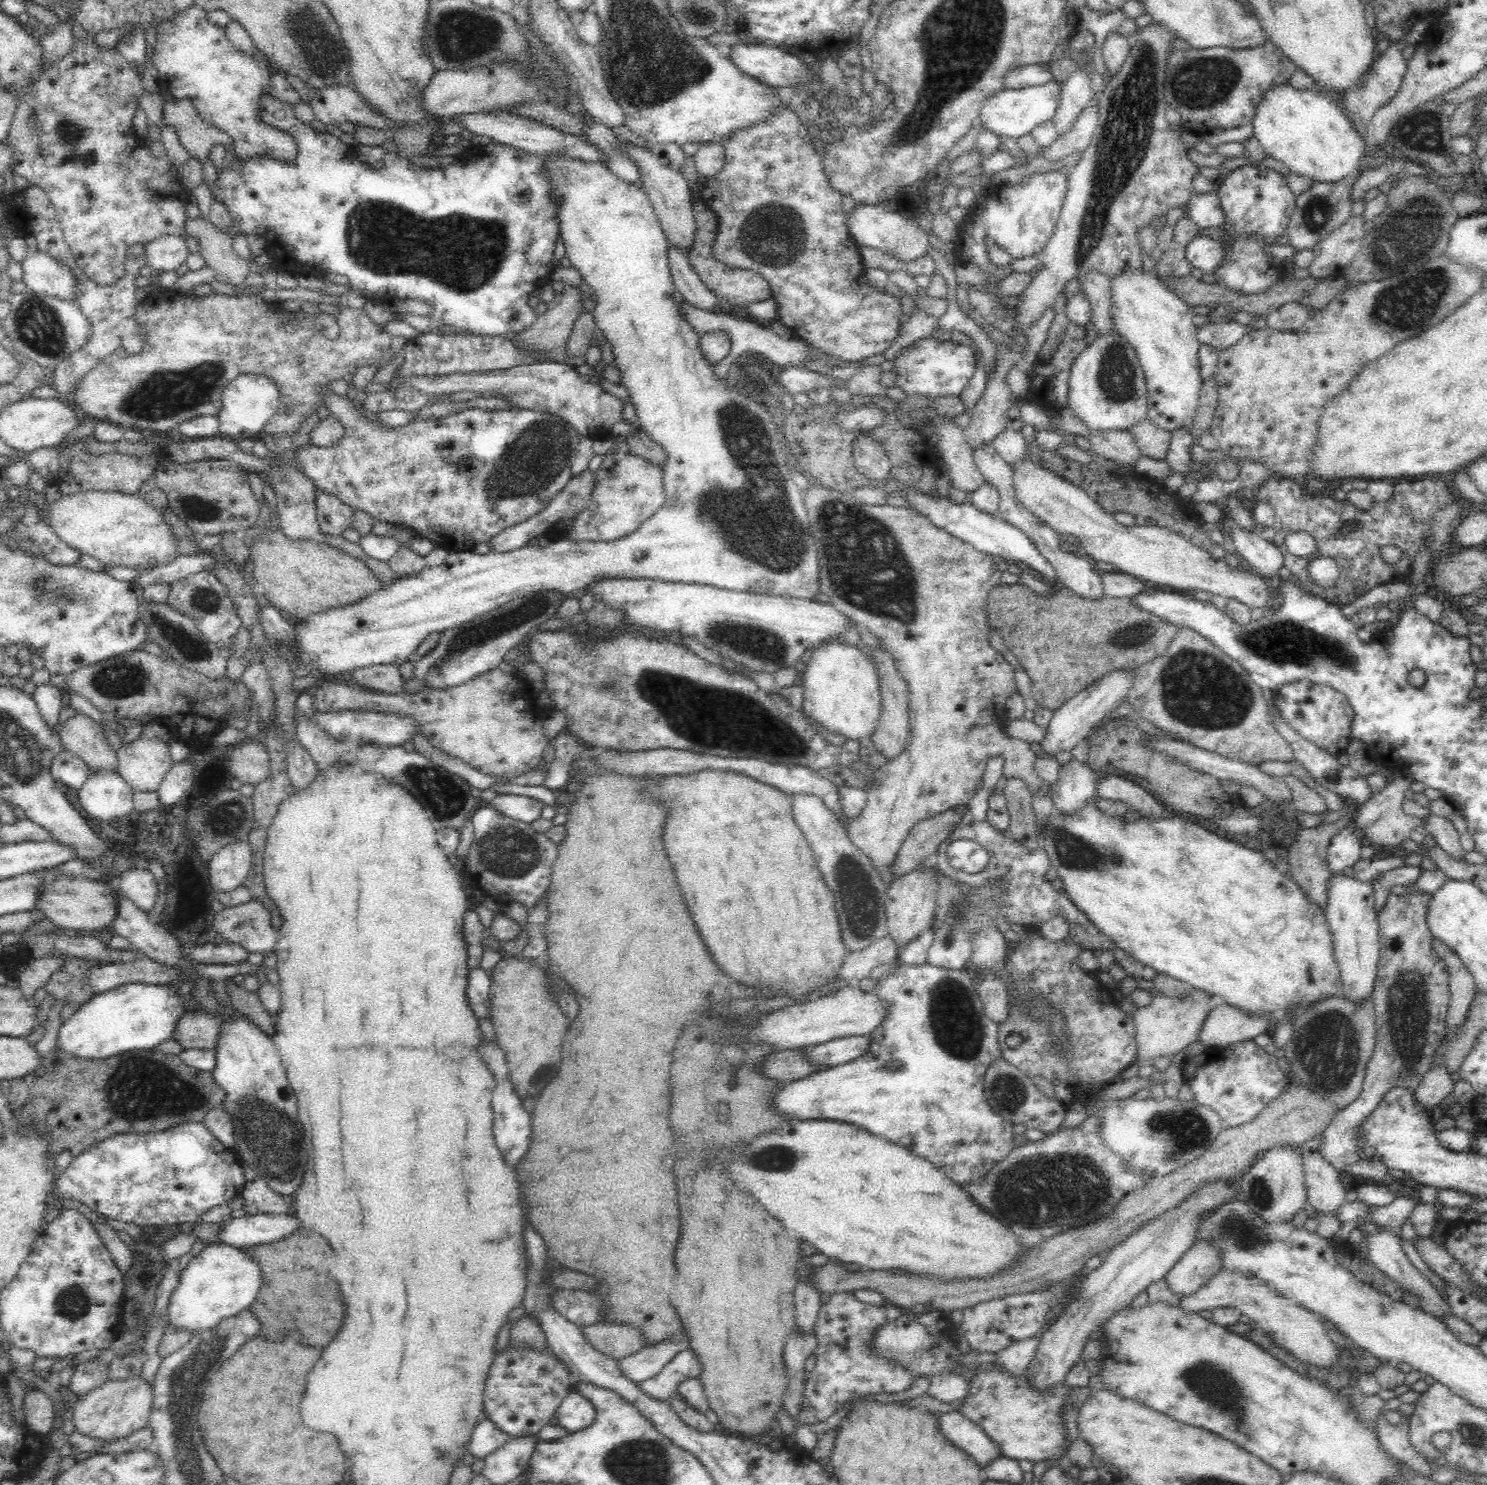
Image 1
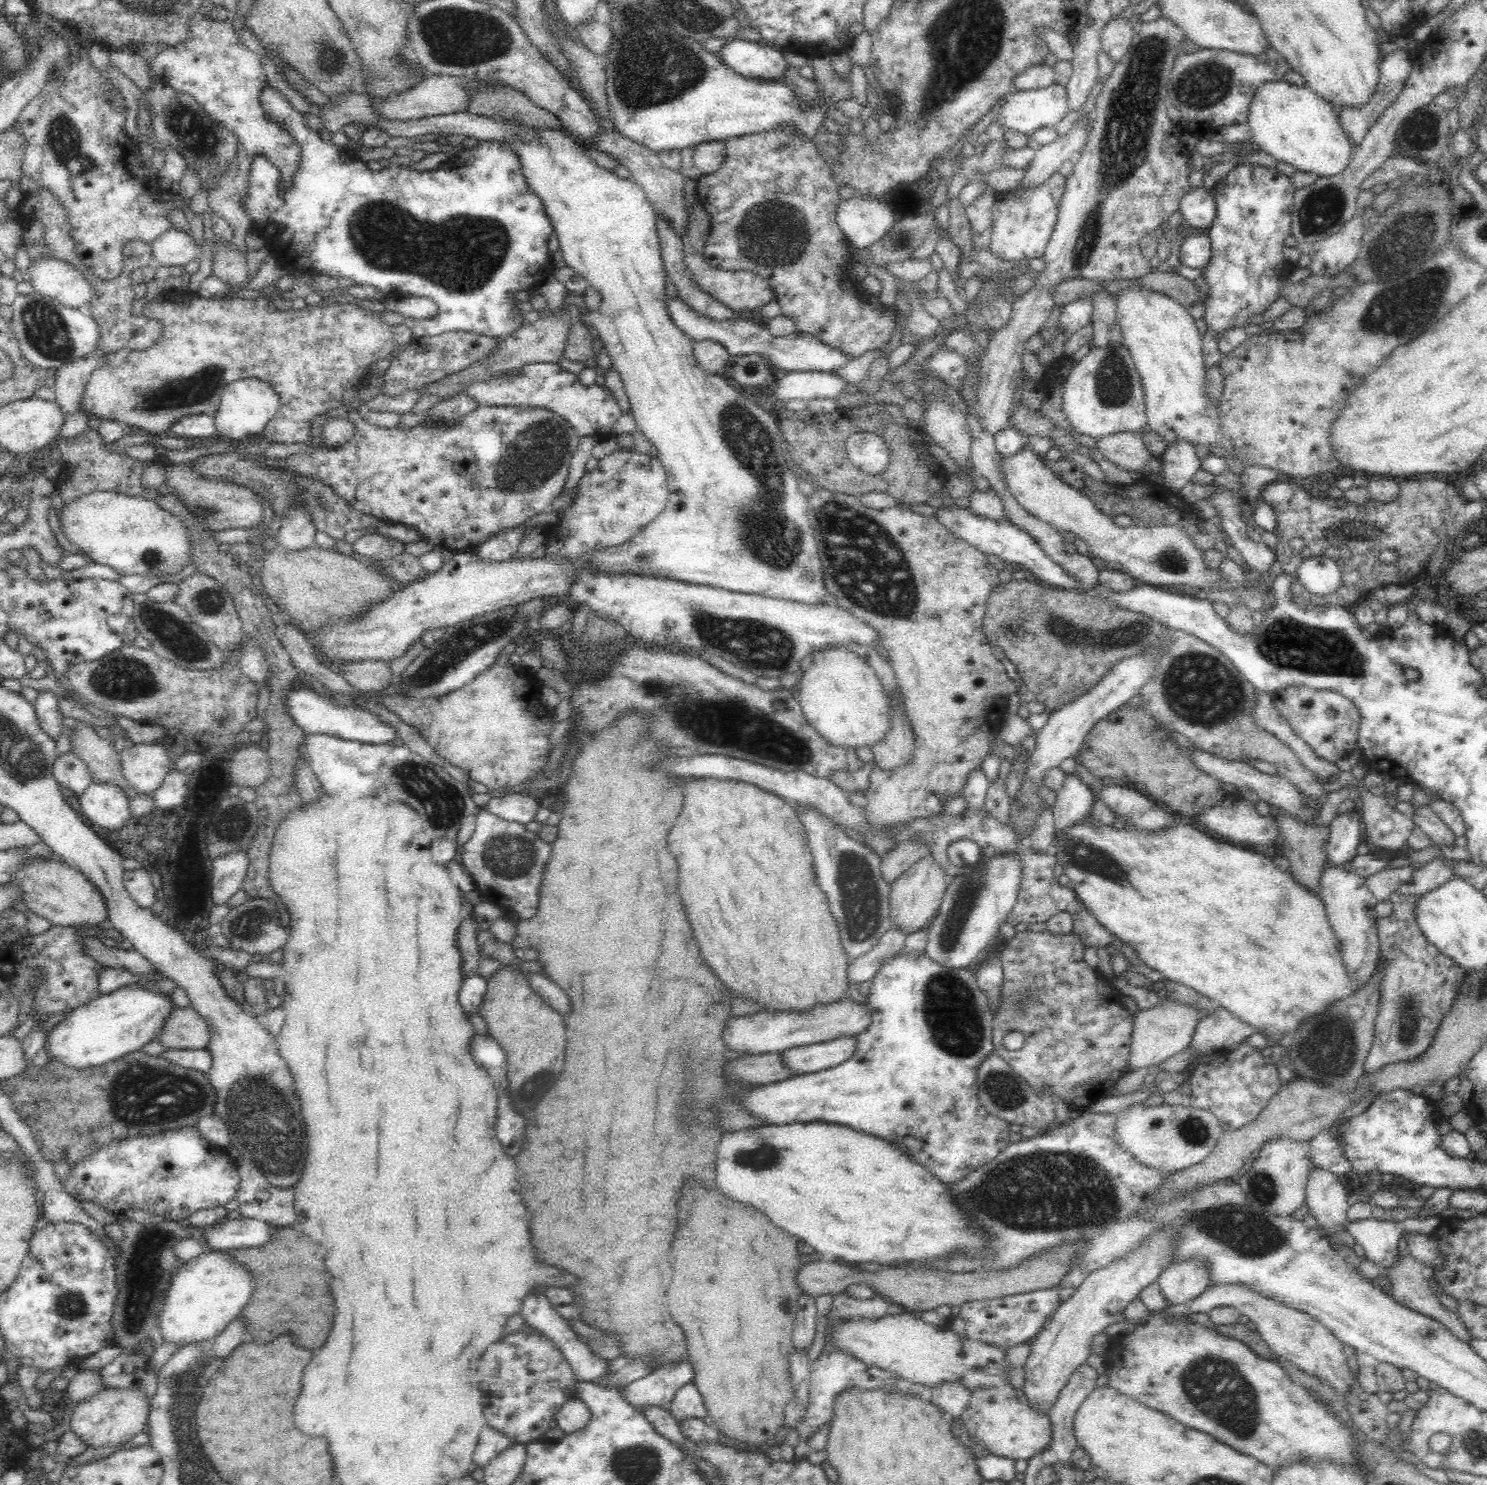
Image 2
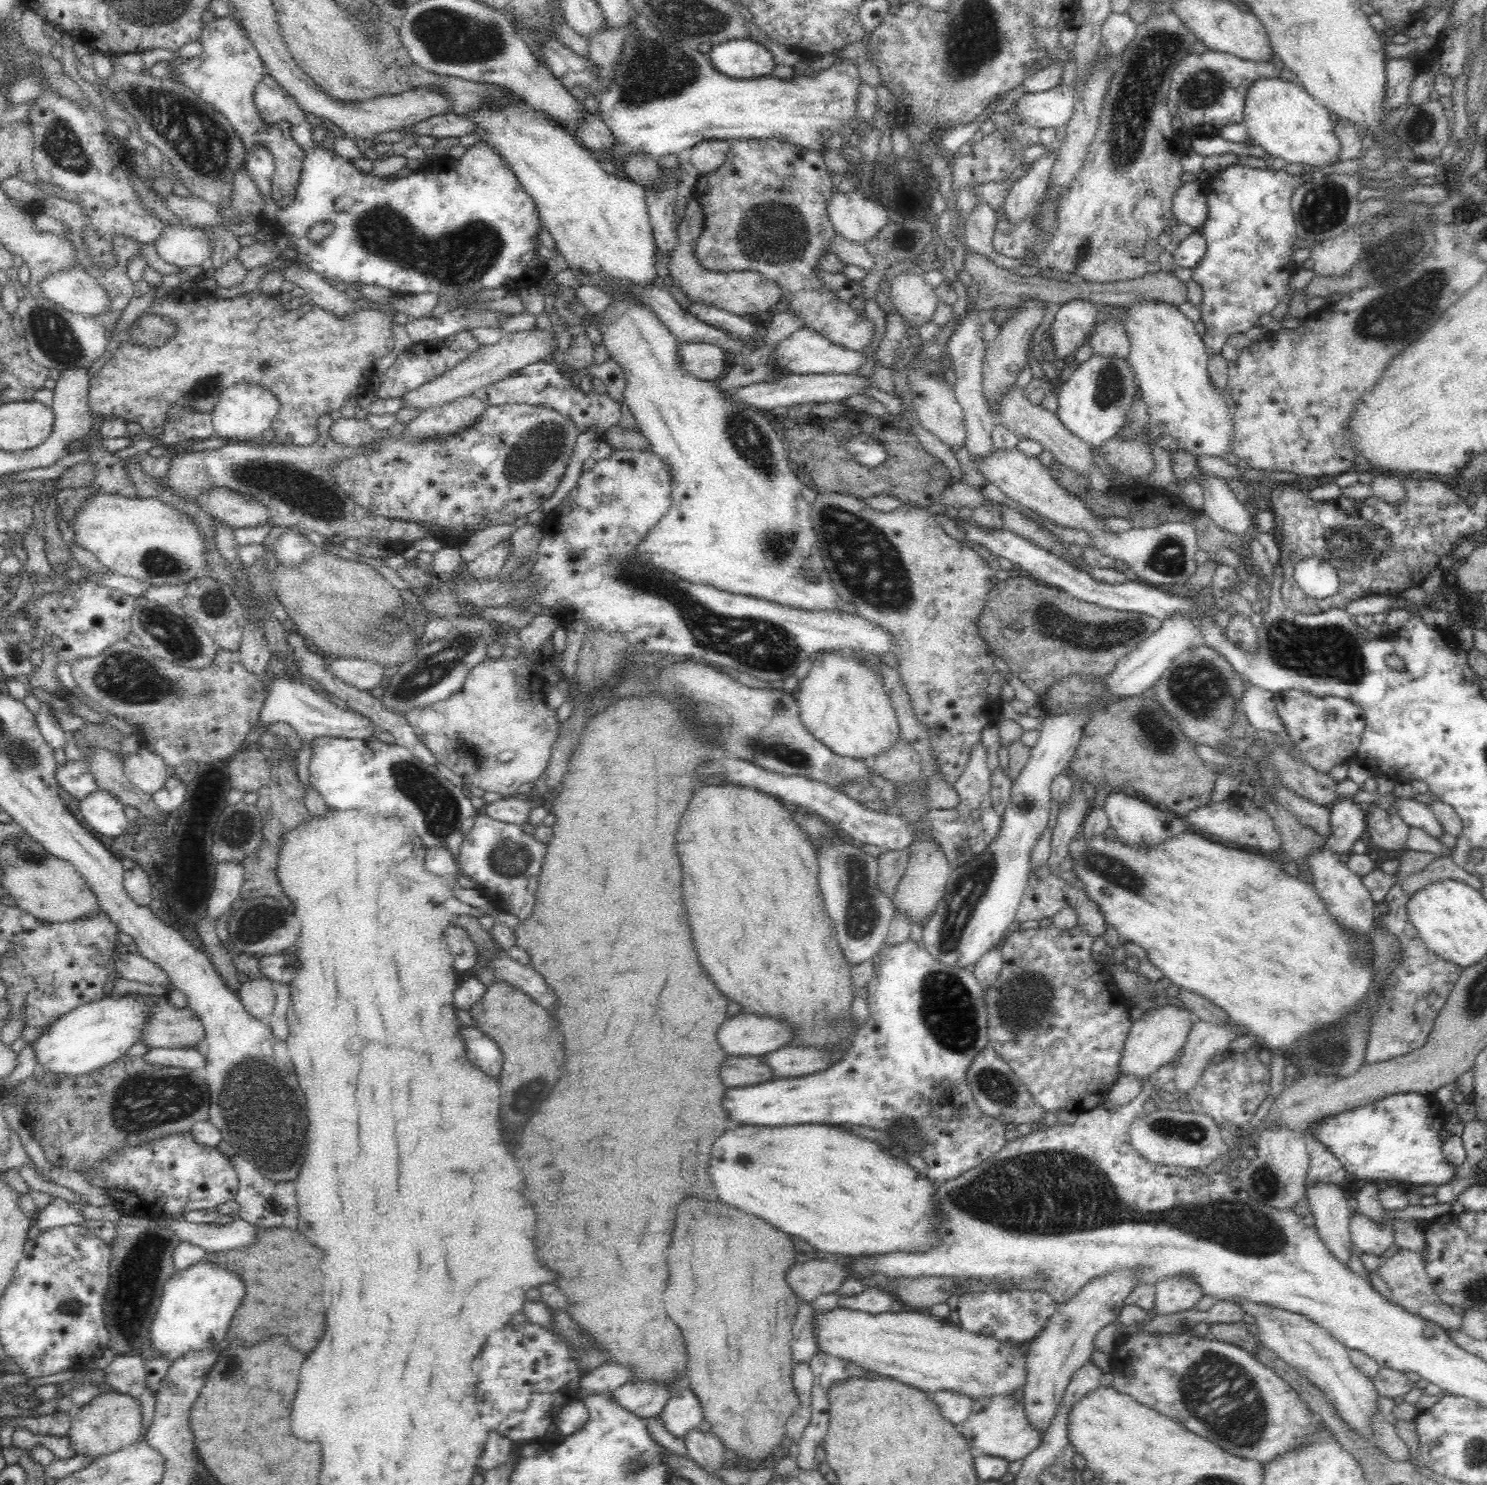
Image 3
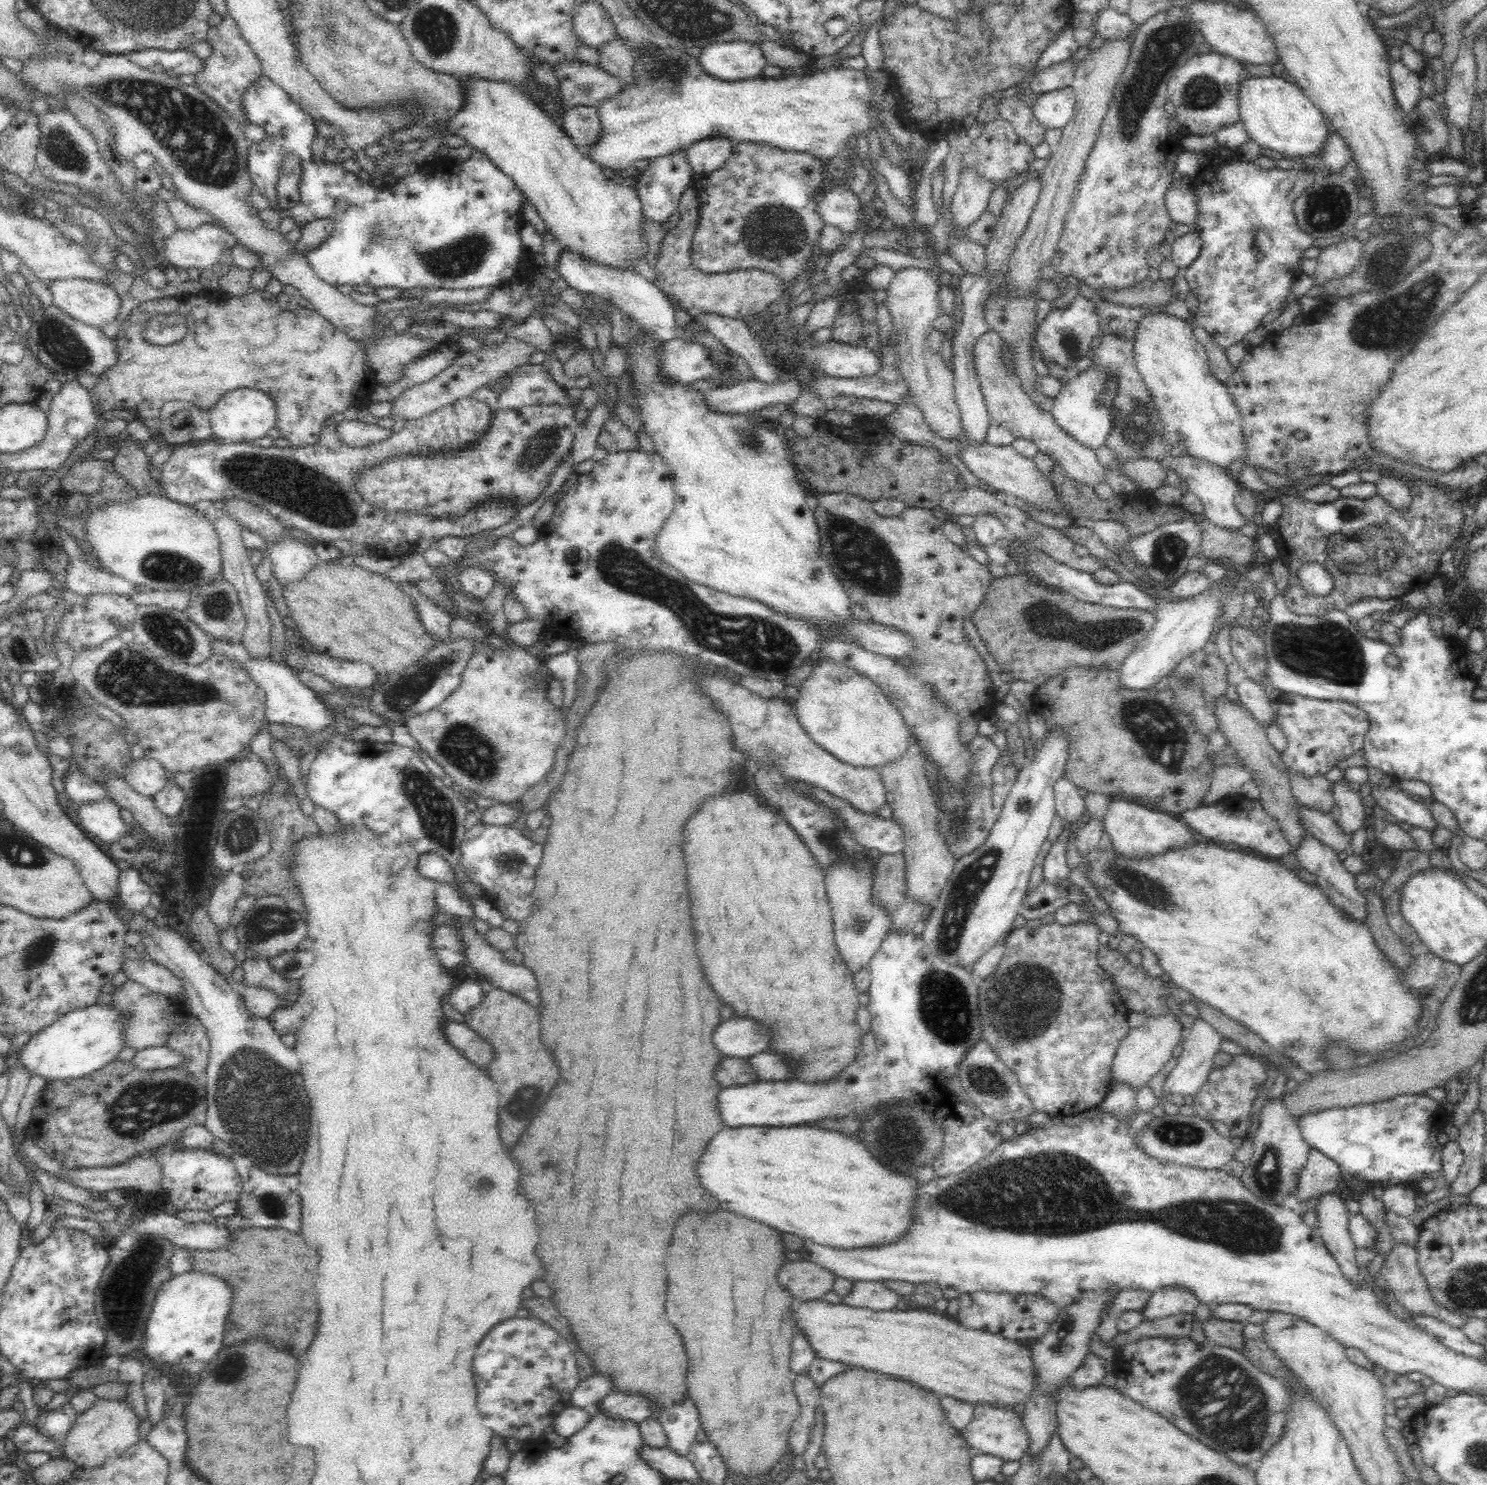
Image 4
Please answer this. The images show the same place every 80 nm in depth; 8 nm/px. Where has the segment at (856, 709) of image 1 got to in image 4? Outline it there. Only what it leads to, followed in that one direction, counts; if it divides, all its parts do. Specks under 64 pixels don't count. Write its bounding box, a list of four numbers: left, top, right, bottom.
[793,658,912,772]

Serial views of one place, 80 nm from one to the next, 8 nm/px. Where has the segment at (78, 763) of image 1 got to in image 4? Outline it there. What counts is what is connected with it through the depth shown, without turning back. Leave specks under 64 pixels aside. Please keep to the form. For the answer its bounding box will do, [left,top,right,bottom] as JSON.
[63,771,107,806]

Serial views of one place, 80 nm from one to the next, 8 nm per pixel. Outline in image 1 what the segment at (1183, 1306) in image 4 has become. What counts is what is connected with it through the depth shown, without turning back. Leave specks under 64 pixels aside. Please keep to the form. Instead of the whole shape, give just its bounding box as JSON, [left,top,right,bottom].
[1163,1242,1222,1298]

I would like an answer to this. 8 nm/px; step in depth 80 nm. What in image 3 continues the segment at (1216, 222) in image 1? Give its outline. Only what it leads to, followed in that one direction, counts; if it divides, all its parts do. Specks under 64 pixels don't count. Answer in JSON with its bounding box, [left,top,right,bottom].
[1172,178,1208,230]

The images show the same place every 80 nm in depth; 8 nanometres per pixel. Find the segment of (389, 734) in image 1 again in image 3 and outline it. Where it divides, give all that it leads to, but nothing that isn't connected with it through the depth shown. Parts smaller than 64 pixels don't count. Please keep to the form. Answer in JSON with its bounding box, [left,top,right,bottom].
[260,670,376,799]

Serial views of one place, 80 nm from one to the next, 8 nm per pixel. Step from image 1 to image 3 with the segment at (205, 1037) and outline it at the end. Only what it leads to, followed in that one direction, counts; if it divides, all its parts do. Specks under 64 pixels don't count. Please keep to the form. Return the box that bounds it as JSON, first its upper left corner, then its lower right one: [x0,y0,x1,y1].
[132,993,205,1048]

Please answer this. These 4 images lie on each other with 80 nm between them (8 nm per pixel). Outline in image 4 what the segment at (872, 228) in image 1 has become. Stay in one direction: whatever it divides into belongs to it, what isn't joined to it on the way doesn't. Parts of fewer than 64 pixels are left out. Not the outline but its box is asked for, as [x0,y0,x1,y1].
[816,187,874,234]

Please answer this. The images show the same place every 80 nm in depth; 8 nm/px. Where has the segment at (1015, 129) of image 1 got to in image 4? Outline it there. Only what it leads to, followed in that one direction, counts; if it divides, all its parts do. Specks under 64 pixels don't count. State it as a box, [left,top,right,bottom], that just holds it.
[1031,87,1076,130]

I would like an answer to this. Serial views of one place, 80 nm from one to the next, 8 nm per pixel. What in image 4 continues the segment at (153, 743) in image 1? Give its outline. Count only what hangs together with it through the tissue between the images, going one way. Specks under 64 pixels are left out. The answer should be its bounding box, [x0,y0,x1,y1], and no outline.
[124,757,171,797]

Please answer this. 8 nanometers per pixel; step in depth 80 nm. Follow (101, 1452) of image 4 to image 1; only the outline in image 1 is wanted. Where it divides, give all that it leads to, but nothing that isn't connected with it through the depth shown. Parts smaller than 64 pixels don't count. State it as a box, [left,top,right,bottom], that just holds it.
[70,1376,153,1441]

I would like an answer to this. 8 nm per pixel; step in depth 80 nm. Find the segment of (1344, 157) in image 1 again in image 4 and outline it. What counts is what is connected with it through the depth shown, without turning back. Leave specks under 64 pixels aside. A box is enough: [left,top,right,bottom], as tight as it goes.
[1238,75,1330,156]

